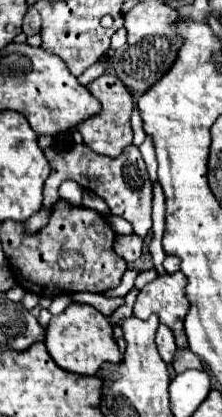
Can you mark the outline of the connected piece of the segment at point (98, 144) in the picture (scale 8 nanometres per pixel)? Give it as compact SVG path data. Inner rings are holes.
M103 73L87 87L101 101L103 111L99 115L87 119L85 123L81 123L77 127L77 131L83 135L85 145L91 147L95 153L101 153L107 157L119 157L133 141L133 131L131 131L131 113L135 107L133 97L131 97L129 89L125 87L125 83L121 83L121 79L117 79L117 75L111 75L111 73Z

